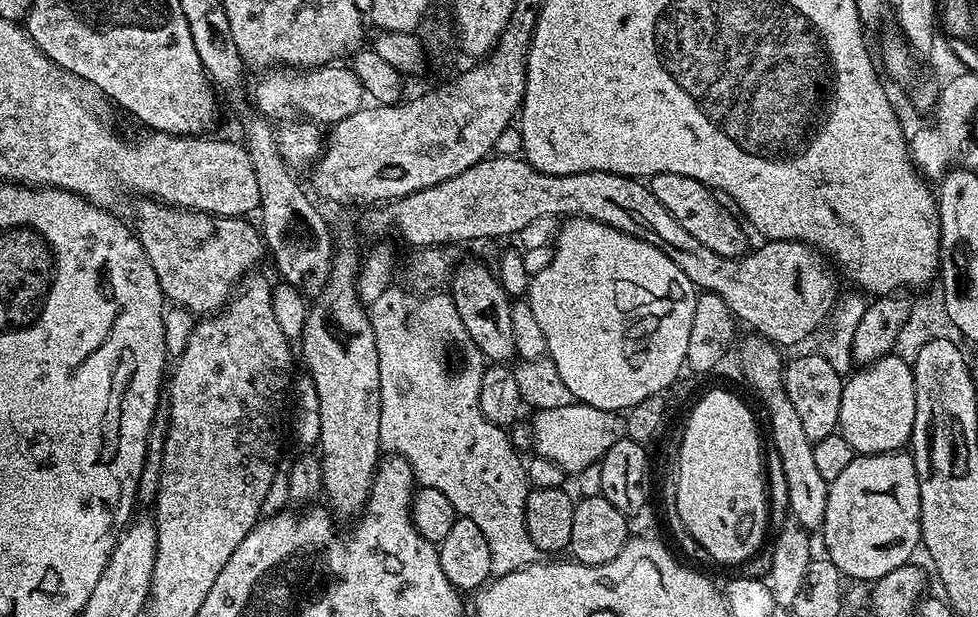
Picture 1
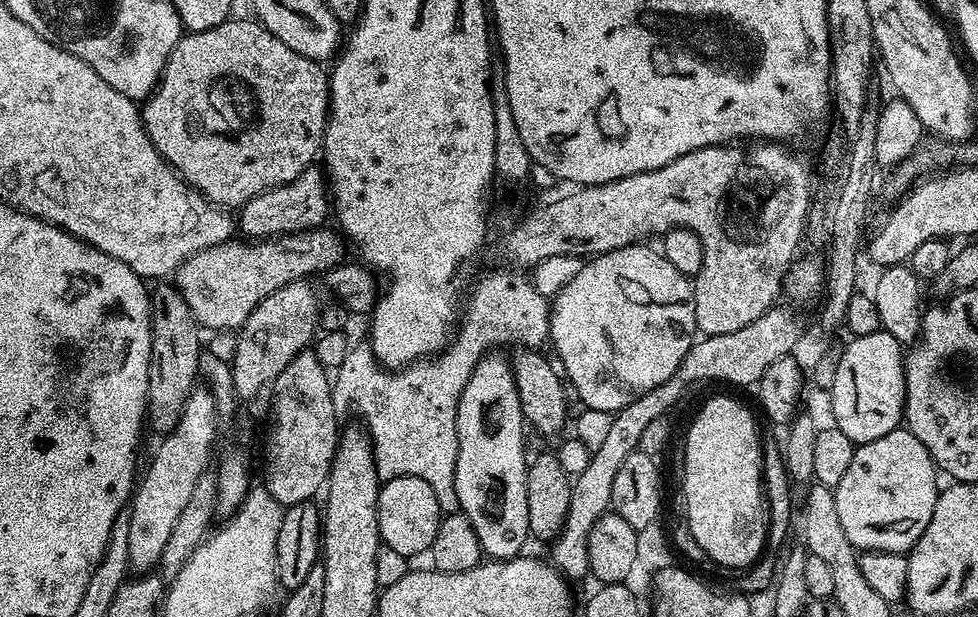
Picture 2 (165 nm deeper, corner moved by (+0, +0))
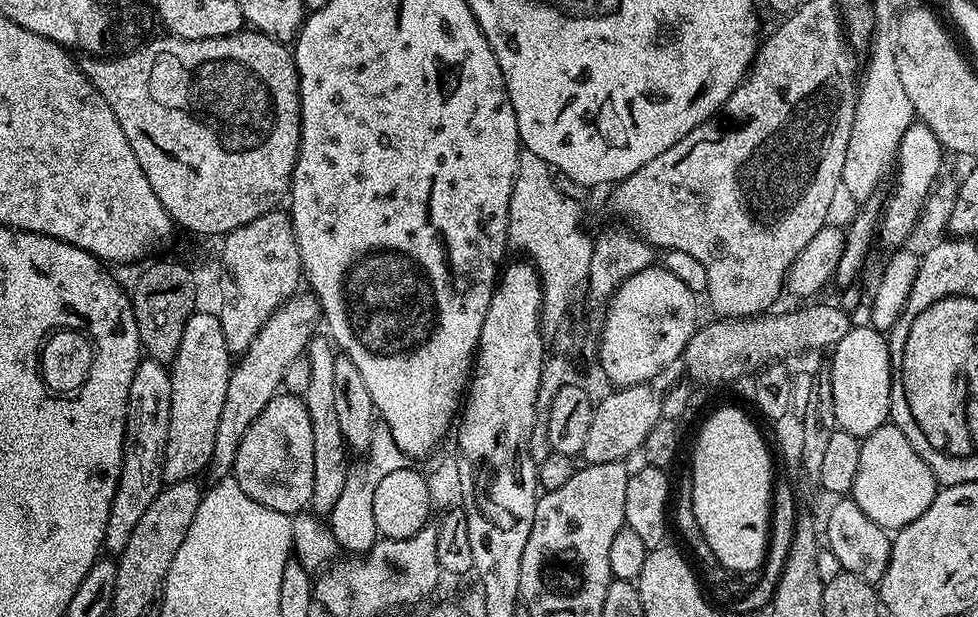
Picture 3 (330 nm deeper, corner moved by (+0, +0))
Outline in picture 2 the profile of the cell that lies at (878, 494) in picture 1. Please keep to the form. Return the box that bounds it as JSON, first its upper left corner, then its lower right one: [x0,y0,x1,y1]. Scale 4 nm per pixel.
[834,426,938,553]

